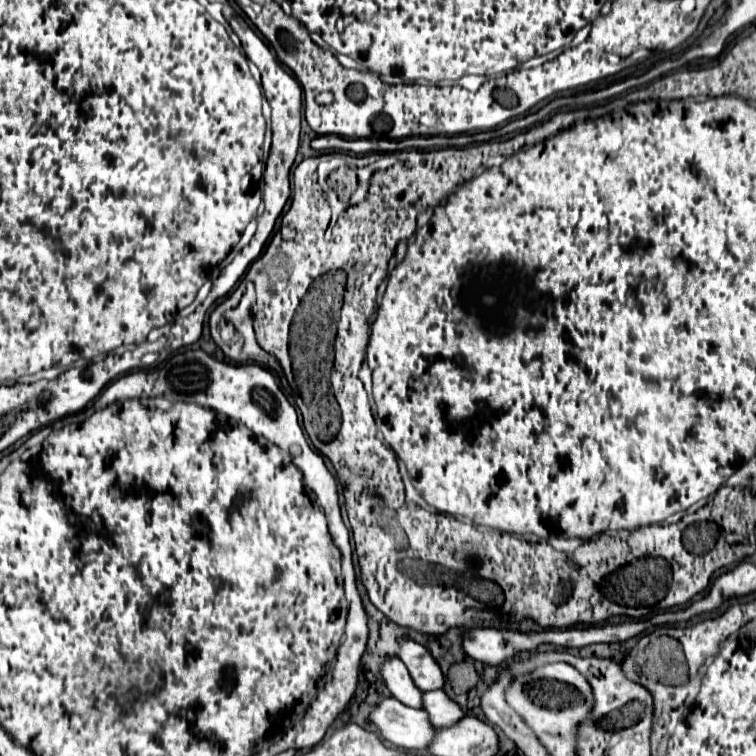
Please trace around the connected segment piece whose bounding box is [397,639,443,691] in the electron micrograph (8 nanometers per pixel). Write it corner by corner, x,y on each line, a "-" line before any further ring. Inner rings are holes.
405,639
399,645
397,657
407,665
409,675
413,677
413,683
419,689
431,691
443,687
443,673
439,665
433,661
431,653
421,643
415,643
413,639

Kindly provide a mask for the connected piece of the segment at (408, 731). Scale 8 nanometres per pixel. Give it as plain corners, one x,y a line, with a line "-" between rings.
393,697
381,699
373,707
369,721
381,731
385,741
403,749
423,751
435,731
427,721
427,713
407,707

